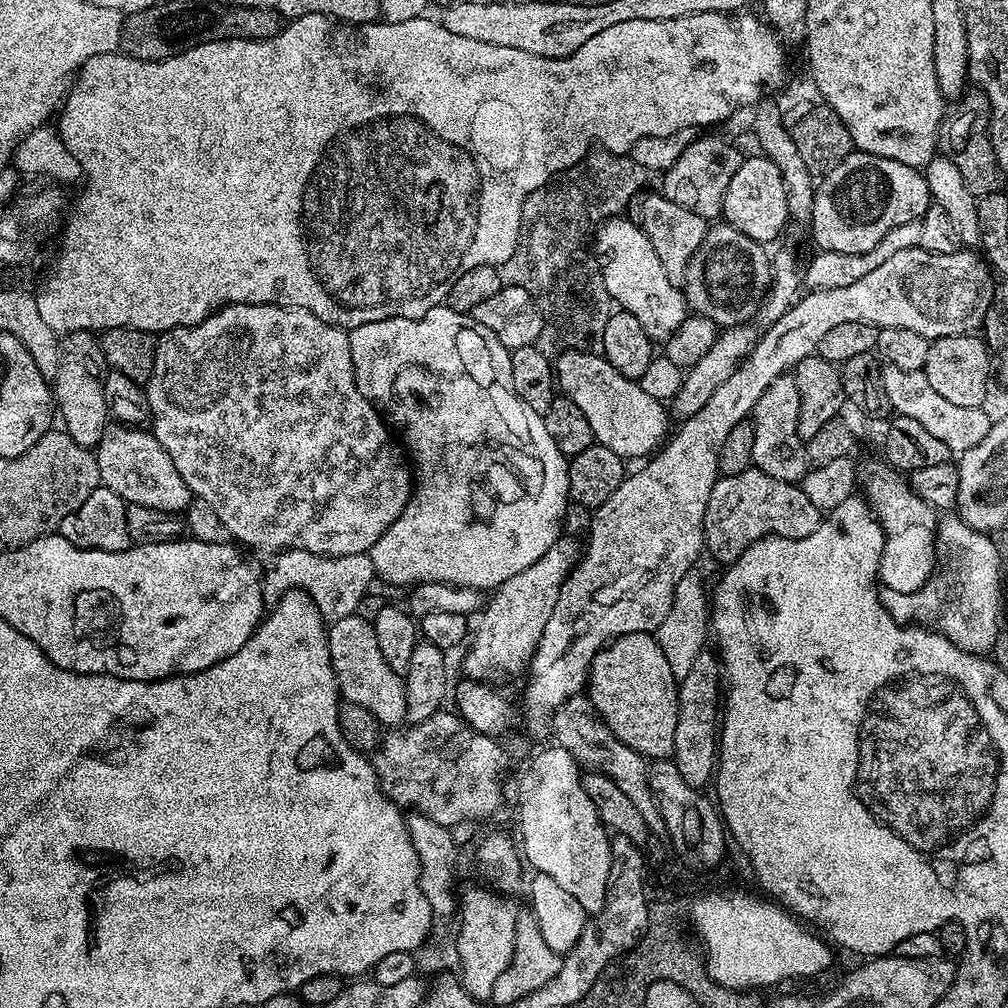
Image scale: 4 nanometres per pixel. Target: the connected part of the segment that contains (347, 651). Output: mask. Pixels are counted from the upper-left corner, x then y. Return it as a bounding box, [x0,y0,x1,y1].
[328,614,406,726]

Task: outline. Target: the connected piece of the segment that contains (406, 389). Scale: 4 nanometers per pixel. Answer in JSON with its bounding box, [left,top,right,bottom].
[348,306,570,590]

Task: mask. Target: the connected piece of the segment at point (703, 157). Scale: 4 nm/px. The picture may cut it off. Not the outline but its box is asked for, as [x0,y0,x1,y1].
[663,135,742,221]

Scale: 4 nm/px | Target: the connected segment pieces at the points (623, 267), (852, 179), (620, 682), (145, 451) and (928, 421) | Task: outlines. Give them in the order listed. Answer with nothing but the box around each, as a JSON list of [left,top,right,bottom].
[[594,218,690,342],[810,150,932,254],[586,632,678,761],[94,423,194,514],[883,364,994,454]]

